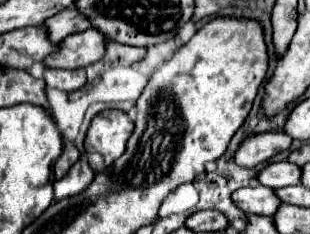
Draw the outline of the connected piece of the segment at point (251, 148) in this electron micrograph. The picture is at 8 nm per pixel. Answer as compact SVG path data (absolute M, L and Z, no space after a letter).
M284 131L254 133L240 143L234 155L234 161L242 167L256 167L262 161L268 161L278 151L290 149L290 143L292 143L292 137L288 137Z

